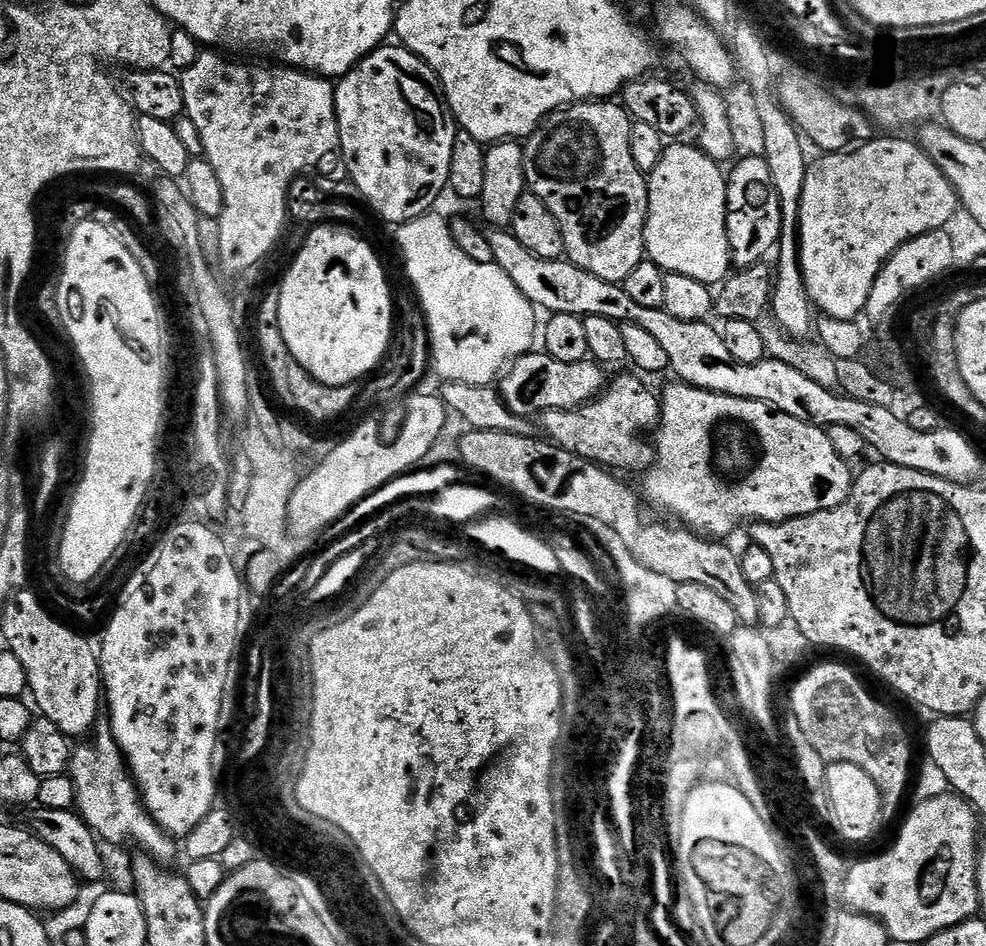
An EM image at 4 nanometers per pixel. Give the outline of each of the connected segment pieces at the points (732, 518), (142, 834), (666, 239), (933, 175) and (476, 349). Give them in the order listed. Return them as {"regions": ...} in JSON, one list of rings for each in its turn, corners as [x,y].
{"regions":[[[[672,382],[672,385],[669,386],[668,389],[665,390],[664,396],[659,397],[660,402],[660,419],[658,421],[658,427],[655,429],[654,435],[656,435],[656,440],[654,439],[654,459],[652,461],[652,467],[647,469],[643,473],[644,476],[644,492],[642,488],[642,496],[645,501],[649,505],[653,504],[656,508],[661,508],[664,512],[669,512],[670,515],[673,516],[673,521],[679,522],[683,527],[705,537],[705,538],[728,538],[724,536],[728,536],[732,531],[735,530],[739,524],[747,525],[749,521],[759,522],[762,524],[780,524],[783,520],[793,520],[794,518],[798,518],[799,516],[809,516],[810,514],[814,514],[815,512],[821,512],[822,510],[830,510],[831,508],[837,508],[838,506],[842,506],[842,502],[846,502],[846,498],[848,497],[849,492],[852,490],[852,486],[854,483],[854,472],[851,472],[849,461],[844,460],[839,454],[838,450],[834,450],[834,446],[830,443],[830,438],[828,437],[827,431],[822,428],[815,428],[813,424],[807,424],[806,422],[798,422],[798,418],[790,418],[790,414],[782,414],[781,412],[776,412],[771,408],[769,404],[766,402],[754,402],[750,398],[734,398],[733,396],[727,396],[726,394],[714,394],[710,390],[702,390],[701,388],[695,388],[694,386],[690,386],[689,384],[685,384],[683,382]]],[[[97,723],[91,739],[73,747],[66,775],[72,779],[76,795],[75,811],[105,845],[133,844],[136,850],[157,862],[169,862],[175,858],[176,852],[178,856],[177,841],[161,830],[144,809],[136,782],[128,770],[128,763],[120,752],[118,742],[112,737],[109,724]]],[[[672,142],[665,147],[662,158],[658,158],[658,166],[654,166],[652,172],[647,173],[648,181],[648,221],[644,227],[644,250],[647,259],[652,260],[661,270],[667,274],[686,274],[686,278],[698,278],[698,282],[709,286],[720,286],[730,275],[730,269],[733,267],[732,255],[730,254],[730,246],[728,245],[728,235],[726,234],[726,214],[728,213],[728,182],[726,172],[717,161],[711,160],[699,146],[692,148],[688,142]]],[[[873,138],[861,143],[859,146],[853,147],[851,150],[835,154],[824,154],[819,158],[821,160],[817,164],[815,161],[809,167],[806,180],[802,186],[799,231],[802,278],[808,291],[808,297],[812,300],[813,309],[820,311],[821,308],[824,311],[821,313],[829,320],[856,320],[859,317],[859,312],[861,315],[867,309],[870,290],[874,286],[874,282],[878,278],[878,274],[882,270],[884,263],[906,242],[910,242],[927,232],[938,232],[949,227],[947,224],[955,218],[956,212],[958,213],[956,191],[951,182],[946,178],[946,174],[942,174],[942,170],[938,170],[938,166],[922,151],[919,143],[913,141],[911,144],[908,140],[879,140],[879,138]]],[[[436,215],[419,216],[395,229],[396,244],[404,255],[404,268],[424,307],[422,315],[426,321],[426,336],[432,341],[431,371],[437,372],[441,381],[466,382],[470,386],[491,385],[511,361],[533,351],[535,344],[532,343],[538,340],[538,309],[529,302],[526,294],[522,294],[522,290],[518,290],[518,286],[514,286],[514,282],[510,282],[498,265],[466,258],[454,242],[449,221]]]]}

